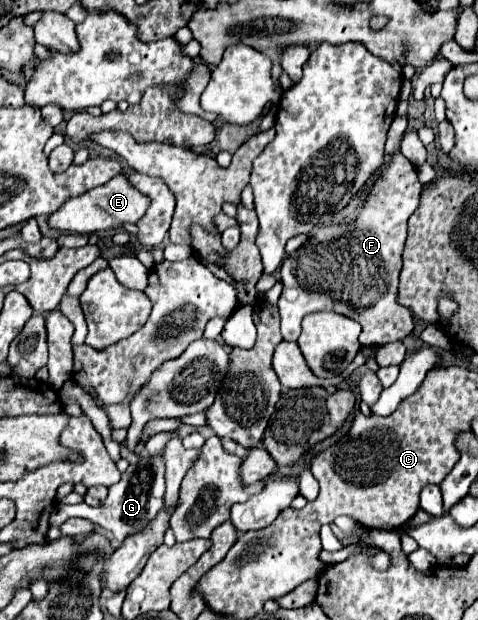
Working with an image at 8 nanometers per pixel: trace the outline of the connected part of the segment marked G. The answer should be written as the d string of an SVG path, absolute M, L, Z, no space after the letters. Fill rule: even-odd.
M144 457L138 465L130 465L128 471L122 473L122 479L108 489L108 497L102 501L102 507L90 507L84 501L78 505L58 503L50 515L50 525L60 527L70 517L86 517L96 525L104 527L116 543L122 543L126 537L146 529L156 519L162 507L164 507L164 461L162 457Z

